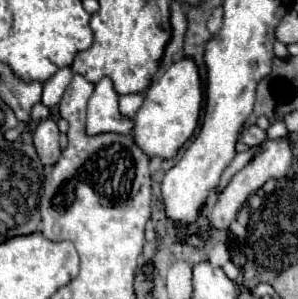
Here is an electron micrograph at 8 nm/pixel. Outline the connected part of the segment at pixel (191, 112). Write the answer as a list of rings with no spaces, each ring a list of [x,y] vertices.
[[[191,59],[173,63],[167,71],[159,73],[153,85],[147,89],[145,99],[137,115],[133,117],[133,141],[147,157],[173,159],[185,141],[193,135],[201,111],[201,81],[197,65]]]

